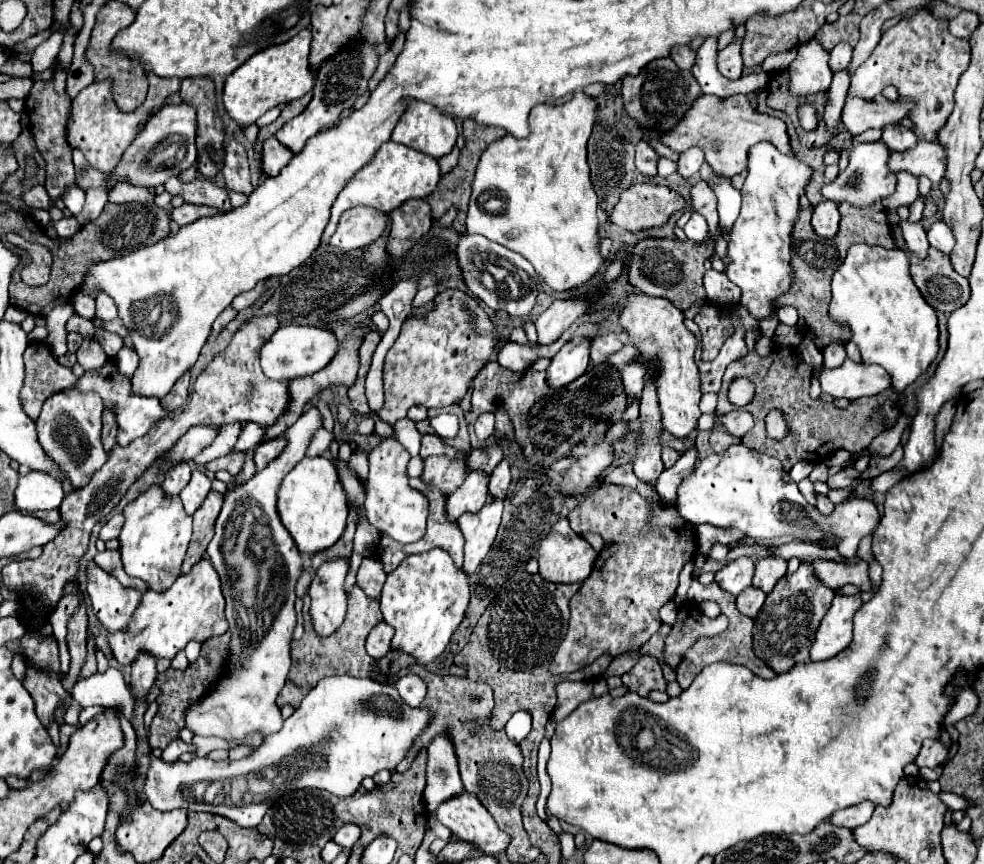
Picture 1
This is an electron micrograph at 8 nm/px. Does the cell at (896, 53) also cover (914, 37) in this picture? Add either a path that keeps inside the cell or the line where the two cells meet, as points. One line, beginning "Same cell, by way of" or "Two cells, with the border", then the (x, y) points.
Same cell, by way of (903, 44)

